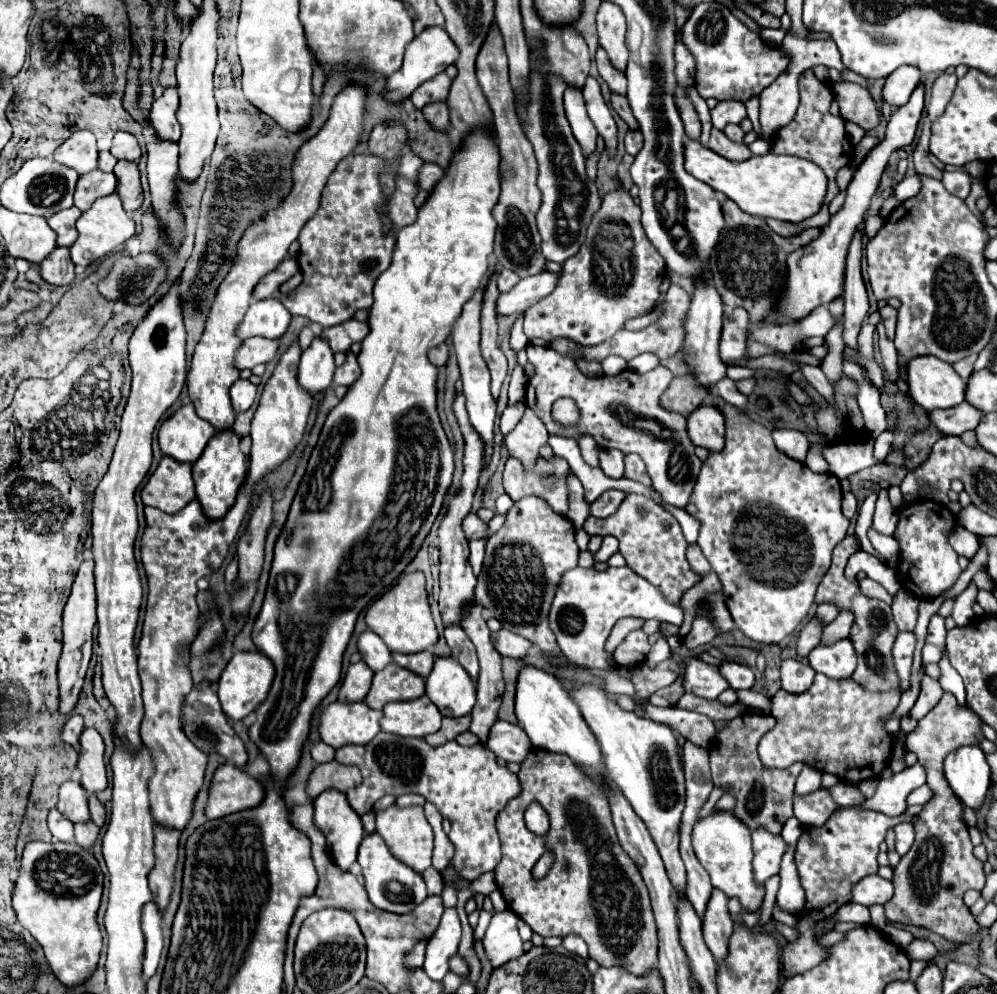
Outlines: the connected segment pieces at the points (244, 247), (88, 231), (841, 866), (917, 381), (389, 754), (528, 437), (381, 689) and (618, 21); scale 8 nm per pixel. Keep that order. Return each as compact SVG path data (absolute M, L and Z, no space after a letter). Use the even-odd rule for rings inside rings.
M346 86L336 96L332 112L330 112L330 120L296 154L296 164L292 170L292 178L294 178L292 192L284 198L282 206L276 208L276 212L268 212L268 216L254 222L244 232L244 238L238 244L238 258L234 260L234 266L228 272L224 284L220 284L220 292L208 316L204 336L192 356L192 366L190 366L188 380L186 380L188 396L196 408L196 414L204 418L206 422L210 422L216 428L216 432L230 430L236 418L232 404L230 404L230 394L228 394L230 386L240 376L240 372L232 368L232 358L236 356L236 348L240 348L242 344L236 336L236 324L244 318L244 312L248 304L252 302L254 284L258 284L264 278L264 274L272 272L284 260L288 246L298 238L298 232L302 230L302 226L314 216L328 176L332 174L336 164L344 156L352 154L352 150L356 148L362 136L364 100L366 100L366 90L362 86Z
M110 194L106 198L100 198L92 204L90 210L82 212L82 216L78 218L76 222L76 230L78 230L78 238L76 242L70 246L70 256L72 256L72 262L76 266L88 266L92 264L94 260L110 254L116 246L124 244L128 238L134 236L134 230L136 230L136 224L134 220L124 212L122 208L122 202L116 194Z
M850 806L850 808L838 808L830 820L824 826L806 826L794 854L794 864L798 868L800 876L800 886L806 896L806 904L800 912L796 912L796 930L798 930L798 940L788 942L782 948L782 976L790 978L796 974L802 974L816 964L824 962L828 954L828 946L822 946L818 938L826 932L832 932L836 922L834 914L838 908L844 904L852 902L852 888L858 884L862 878L872 876L878 872L878 862L876 856L880 852L880 844L884 842L888 830L892 830L900 822L914 823L914 816L902 814L902 816L886 816L876 810L866 810L860 806ZM824 922L822 932L816 930L816 926Z
M934 356L914 358L912 364L908 364L908 388L910 388L910 398L926 412L932 412L936 408L942 408L942 410L954 408L966 400L966 382L956 374L952 364L944 364Z
M388 732L364 744L348 744L336 750L340 764L358 766L362 772L362 784L348 792L348 802L358 814L366 814L376 800L386 794L422 794L428 802L436 804L444 818L452 820L452 844L454 856L450 866L462 880L476 880L484 872L490 872L500 862L500 838L496 832L496 816L504 806L522 792L518 776L506 766L496 762L496 756L484 746L474 744L470 748L460 746L456 740L438 748L426 744L422 738L402 738Z
M526 408L524 418L504 437L504 442L511 457L520 458L524 468L532 468L540 446L546 442L546 426L530 408Z
M392 662L384 670L374 674L372 688L364 702L374 710L382 710L386 702L414 700L420 698L422 694L424 694L424 678Z
M602 2L596 16L596 26L598 26L600 46L606 50L610 64L620 72L626 72L628 48L624 42L624 34L626 34L624 14L620 12L620 8L616 8L616 4Z

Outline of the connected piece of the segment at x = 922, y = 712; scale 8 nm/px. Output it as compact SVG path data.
M924 676L924 678L922 678L922 690L920 690L920 696L918 696L914 708L910 710L910 716L916 718L916 720L924 718L924 716L940 702L942 694L944 694L944 690L942 690L940 682L934 680L934 678L930 678L930 676Z

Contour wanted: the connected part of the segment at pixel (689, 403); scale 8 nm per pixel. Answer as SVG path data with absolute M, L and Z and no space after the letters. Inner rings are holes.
M686 374L682 378L672 380L672 384L660 396L660 406L664 410L678 412L684 418L688 418L702 404L702 398L706 398L706 396L708 396L708 390L700 388L692 380L692 374Z

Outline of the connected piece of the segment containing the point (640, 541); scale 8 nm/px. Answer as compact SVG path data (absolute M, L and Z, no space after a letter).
M628 494L624 504L612 516L604 520L596 520L590 516L584 522L584 530L590 536L598 534L598 536L618 538L620 554L624 556L626 564L638 576L654 584L662 592L662 596L676 606L680 606L680 598L684 596L684 592L702 580L700 574L696 574L688 564L688 558L686 558L688 542L684 540L680 524L668 510L664 510L662 506L658 506L646 496Z

